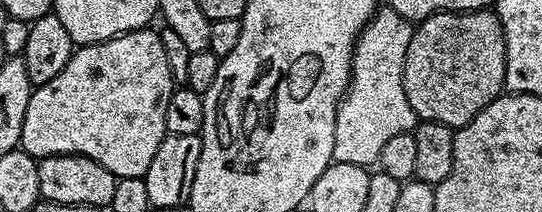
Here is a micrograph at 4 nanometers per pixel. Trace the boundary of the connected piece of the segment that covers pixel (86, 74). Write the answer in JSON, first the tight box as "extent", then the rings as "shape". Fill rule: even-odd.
{"extent":[19,29,173,179],"shape":[[[155,29],[126,32],[105,42],[73,49],[66,68],[62,68],[54,80],[46,80],[46,84],[33,89],[22,120],[19,149],[37,160],[59,154],[86,156],[102,164],[116,179],[143,178],[146,168],[154,161],[154,152],[158,152],[158,144],[162,144],[168,133],[166,104],[170,104],[173,89],[166,48],[162,48],[162,40]]]}

